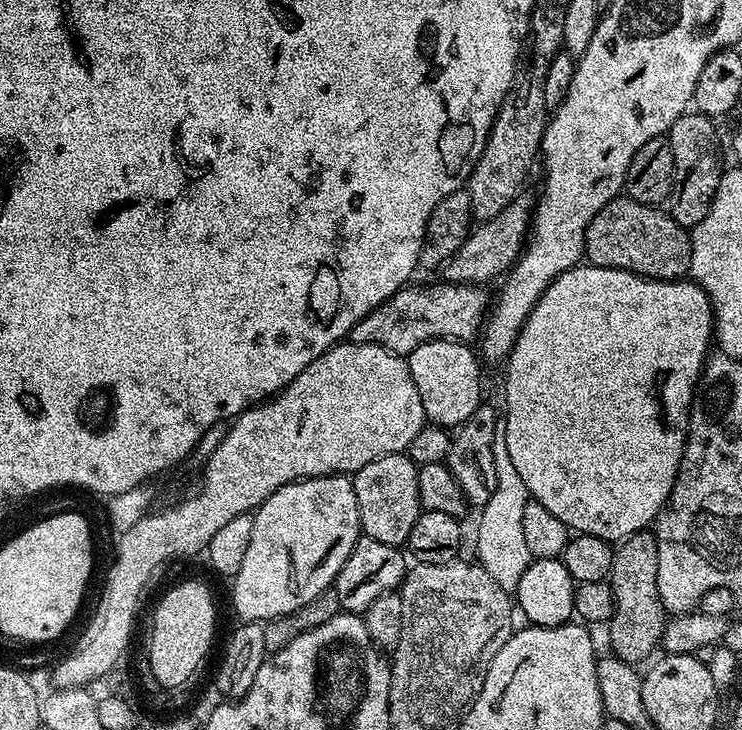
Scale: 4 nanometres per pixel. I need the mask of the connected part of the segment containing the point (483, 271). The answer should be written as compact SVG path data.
M517 198L494 218L477 223L469 231L462 246L448 261L442 265L442 273L449 285L479 284L487 285L487 280L503 277L508 269L516 263L526 244L526 237L530 232L530 204L523 198Z

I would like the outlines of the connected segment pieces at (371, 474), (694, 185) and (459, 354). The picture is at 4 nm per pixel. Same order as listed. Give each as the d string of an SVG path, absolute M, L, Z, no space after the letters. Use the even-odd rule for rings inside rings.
M405 453L384 455L353 473L352 489L358 504L361 533L376 542L401 547L408 541L414 522L421 514L418 498L419 467Z
M689 110L678 117L666 135L674 150L674 186L666 211L683 228L692 229L710 214L710 202L718 190L722 165L720 165L720 140L709 117ZM672 204L672 205L671 205Z
M427 340L406 357L414 386L418 386L418 398L422 398L425 421L429 425L445 430L455 429L473 416L480 407L481 361L477 353L472 353L468 348L471 347L459 340Z

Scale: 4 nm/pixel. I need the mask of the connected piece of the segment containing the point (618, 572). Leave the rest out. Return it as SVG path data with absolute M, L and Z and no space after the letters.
M645 530L627 536L615 545L612 568L606 577L612 585L612 619L607 621L608 640L612 643L611 655L627 664L640 663L655 648L661 647L664 638L666 613L658 594L658 542L655 531Z

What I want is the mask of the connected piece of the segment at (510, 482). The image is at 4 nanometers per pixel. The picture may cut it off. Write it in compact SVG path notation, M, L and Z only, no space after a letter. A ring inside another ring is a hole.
M503 418L497 419L494 426L492 453L496 485L494 494L490 494L490 498L478 512L480 525L476 528L475 559L484 567L486 574L490 574L494 582L498 582L498 586L514 590L534 557L530 554L530 546L526 546L526 538L522 534L522 510L527 506L530 497L526 482L522 482L518 470L514 470L514 462L510 462L510 450L506 450L506 422Z

